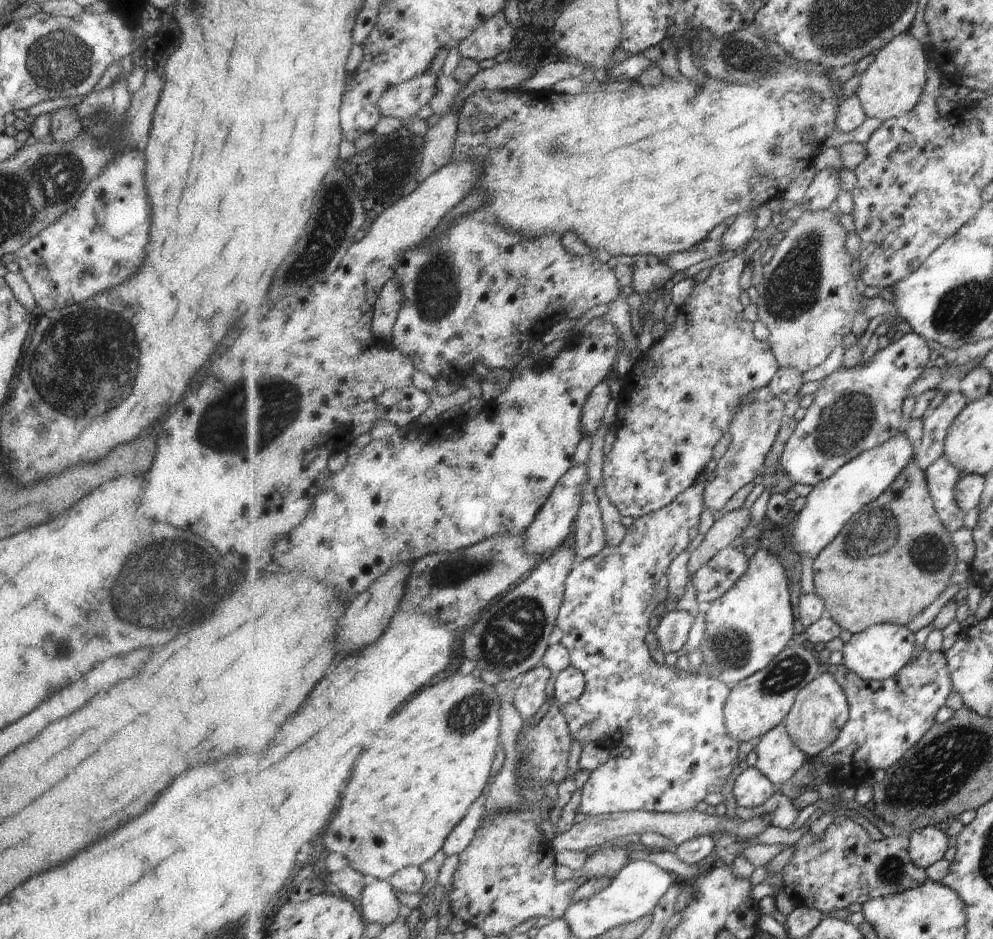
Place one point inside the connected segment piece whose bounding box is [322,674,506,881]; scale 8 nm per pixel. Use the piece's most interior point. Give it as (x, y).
(434, 759)

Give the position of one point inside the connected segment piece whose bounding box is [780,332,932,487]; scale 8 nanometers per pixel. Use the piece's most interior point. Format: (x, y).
(857, 409)

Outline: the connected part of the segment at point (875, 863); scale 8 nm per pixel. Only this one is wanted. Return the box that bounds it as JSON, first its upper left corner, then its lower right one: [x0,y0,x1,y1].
[781,816,928,915]

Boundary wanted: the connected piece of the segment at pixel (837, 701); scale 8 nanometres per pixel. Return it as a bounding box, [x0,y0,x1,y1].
[782,672,850,759]

